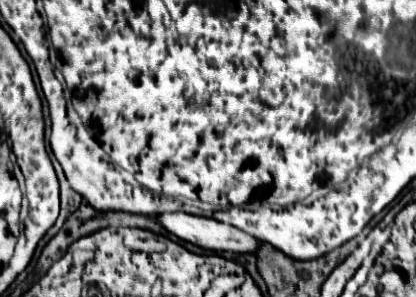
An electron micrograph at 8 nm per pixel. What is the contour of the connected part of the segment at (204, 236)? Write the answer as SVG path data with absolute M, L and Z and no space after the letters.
M182 211L176 213L164 213L154 217L168 233L176 235L182 241L188 241L192 245L198 245L202 249L210 251L234 251L234 253L254 253L258 247L258 241L232 227L224 225L216 219L188 215Z

